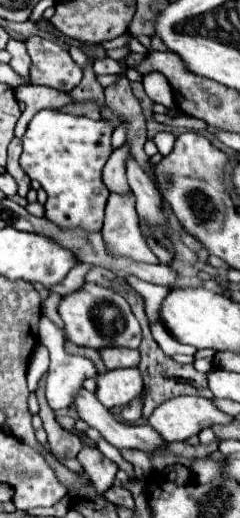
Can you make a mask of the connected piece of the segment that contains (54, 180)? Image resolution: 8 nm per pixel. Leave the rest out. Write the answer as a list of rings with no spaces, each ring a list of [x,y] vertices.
[[[42,109],[34,115],[34,119],[28,125],[28,131],[22,137],[24,151],[20,157],[20,167],[26,171],[26,175],[32,181],[38,181],[42,189],[48,195],[48,201],[44,205],[44,219],[50,219],[56,227],[62,231],[68,229],[82,229],[86,233],[98,233],[102,229],[104,219],[104,205],[110,195],[108,187],[102,181],[102,169],[108,161],[108,155],[112,153],[112,123],[108,119],[90,119],[84,115],[70,115],[62,113],[60,109]]]

